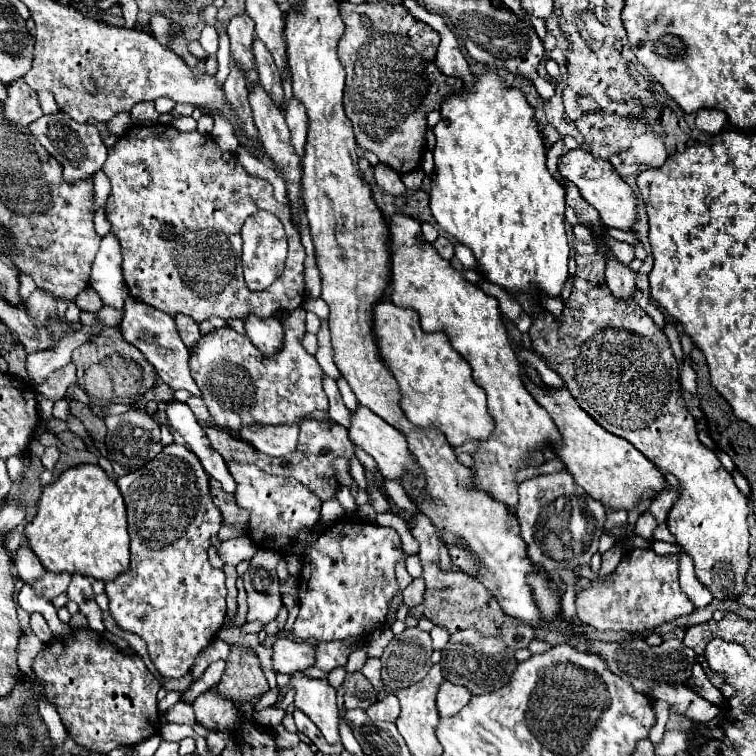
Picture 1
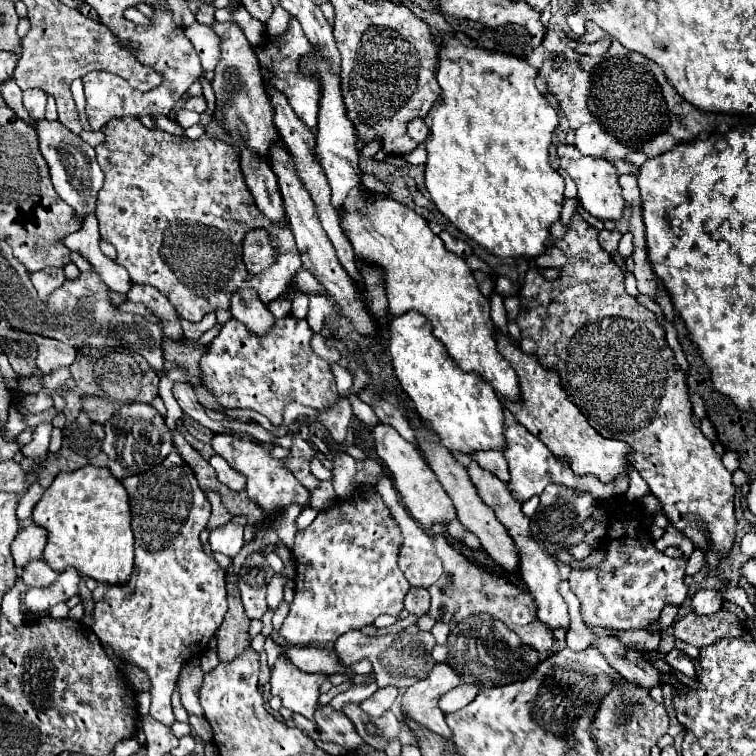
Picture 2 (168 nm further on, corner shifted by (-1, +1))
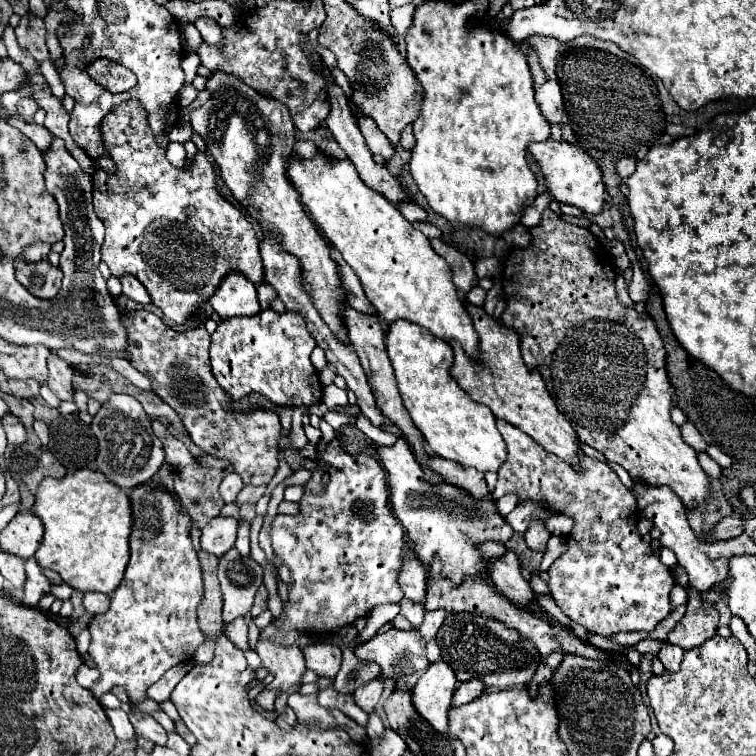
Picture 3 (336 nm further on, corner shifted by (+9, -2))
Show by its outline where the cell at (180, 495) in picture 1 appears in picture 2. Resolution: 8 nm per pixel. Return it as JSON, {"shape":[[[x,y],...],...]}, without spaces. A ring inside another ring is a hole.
{"shape":[[[172,452],[164,458],[162,464],[154,466],[146,474],[128,476],[122,480],[130,496],[130,510],[132,510],[132,532],[136,538],[134,544],[134,570],[126,584],[122,586],[108,586],[104,598],[96,602],[94,610],[94,626],[92,630],[96,636],[112,646],[112,650],[134,662],[136,666],[144,668],[152,680],[152,706],[150,716],[164,726],[174,724],[172,714],[172,692],[178,680],[178,670],[186,664],[188,658],[206,650],[208,640],[216,634],[222,618],[228,610],[228,594],[226,594],[226,572],[218,566],[216,560],[206,556],[200,532],[206,528],[210,520],[210,502],[200,488],[194,472],[186,466],[184,458],[178,452]]]}

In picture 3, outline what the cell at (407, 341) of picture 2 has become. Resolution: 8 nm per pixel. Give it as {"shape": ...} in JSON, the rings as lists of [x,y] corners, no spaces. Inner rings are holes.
{"shape":[[[396,321],[386,335],[386,351],[394,367],[402,403],[428,447],[436,455],[464,467],[476,467],[482,473],[498,471],[506,459],[506,445],[496,429],[496,417],[488,407],[472,401],[450,377],[452,347],[416,323]]]}

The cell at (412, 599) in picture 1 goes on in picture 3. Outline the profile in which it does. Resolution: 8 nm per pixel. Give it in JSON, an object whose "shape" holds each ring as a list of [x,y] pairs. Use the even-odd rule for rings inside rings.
{"shape":[[[402,599],[400,601],[400,613],[410,621],[410,625],[416,629],[416,627],[420,627],[422,625],[422,619],[424,619],[424,607],[422,605],[418,605],[418,603],[414,603],[414,601],[406,601],[406,599]]]}

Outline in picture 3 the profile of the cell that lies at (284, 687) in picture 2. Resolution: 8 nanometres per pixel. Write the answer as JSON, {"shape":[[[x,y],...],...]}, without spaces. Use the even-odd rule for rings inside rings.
{"shape":[[[260,637],[256,643],[256,653],[262,659],[262,665],[270,671],[272,681],[266,689],[278,687],[280,691],[290,689],[292,685],[302,681],[302,673],[306,669],[304,655],[298,645],[280,645],[272,639]]]}

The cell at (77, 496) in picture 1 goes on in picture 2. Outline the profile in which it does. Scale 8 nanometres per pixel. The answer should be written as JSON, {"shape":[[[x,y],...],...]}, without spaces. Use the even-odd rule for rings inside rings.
{"shape":[[[88,464],[74,472],[60,472],[34,506],[32,520],[48,532],[44,560],[52,570],[60,572],[74,566],[80,574],[104,584],[128,582],[134,562],[130,504],[122,482],[108,468]]]}

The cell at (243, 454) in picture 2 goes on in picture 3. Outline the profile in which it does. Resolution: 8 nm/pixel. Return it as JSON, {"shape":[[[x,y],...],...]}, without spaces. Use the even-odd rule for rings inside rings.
{"shape":[[[122,309],[120,317],[128,333],[124,357],[150,377],[152,391],[178,413],[192,441],[208,455],[228,459],[244,485],[266,485],[278,469],[276,441],[282,433],[278,415],[264,407],[258,407],[252,413],[238,413],[230,407],[230,397],[210,371],[210,333],[206,327],[202,325],[186,331],[172,329],[146,309]]]}

